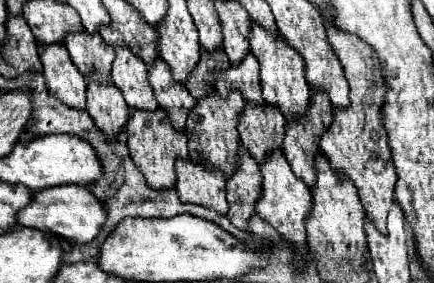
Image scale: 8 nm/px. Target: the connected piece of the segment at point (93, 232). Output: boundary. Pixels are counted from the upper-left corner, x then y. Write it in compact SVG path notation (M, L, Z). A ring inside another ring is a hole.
M60 186L58 190L42 190L42 194L36 192L34 206L26 206L26 210L18 214L20 224L44 232L54 232L76 244L92 242L102 230L106 218L104 204L90 192L90 188L84 186Z

